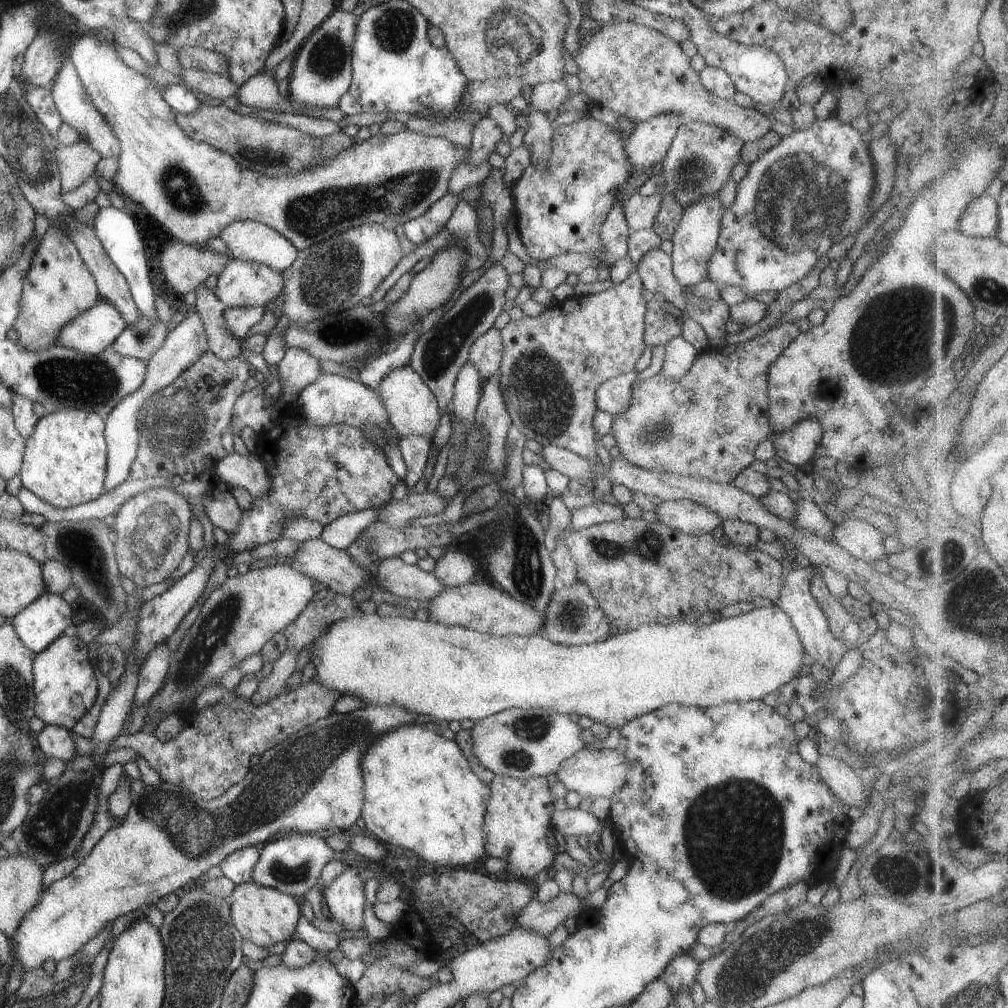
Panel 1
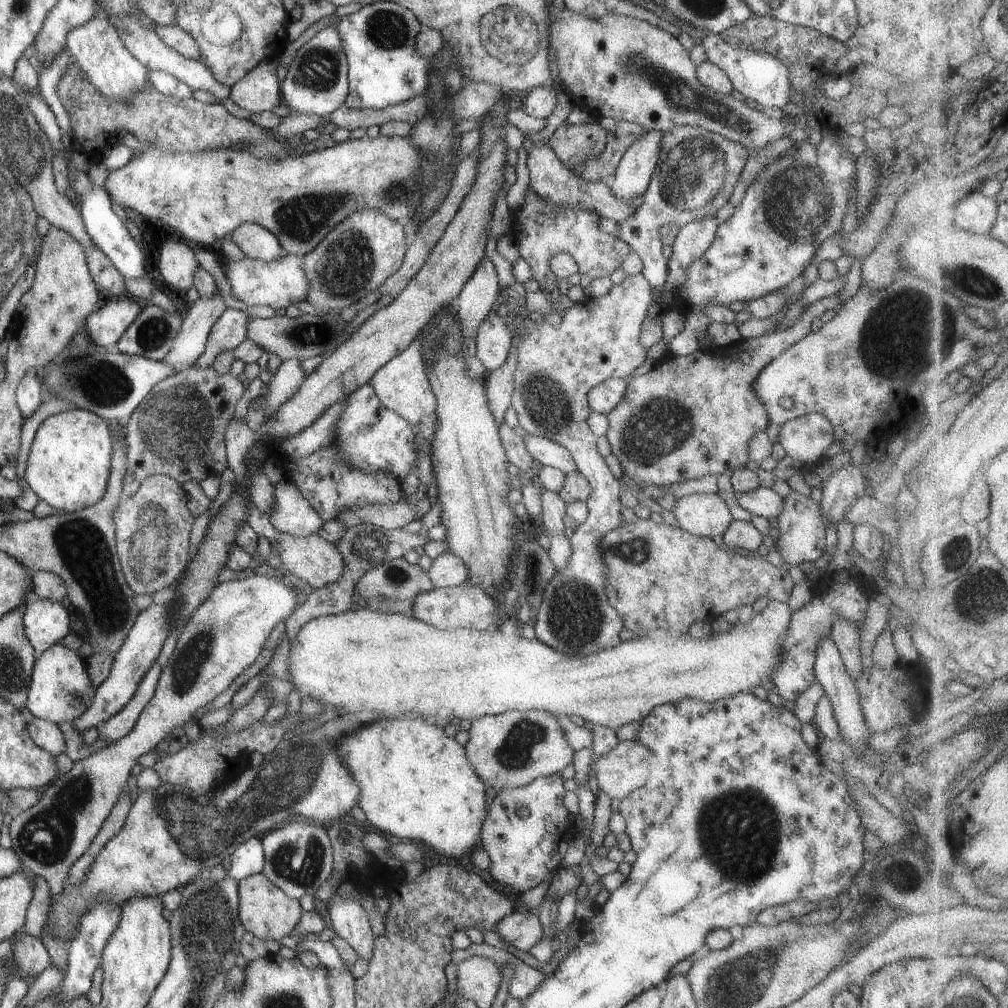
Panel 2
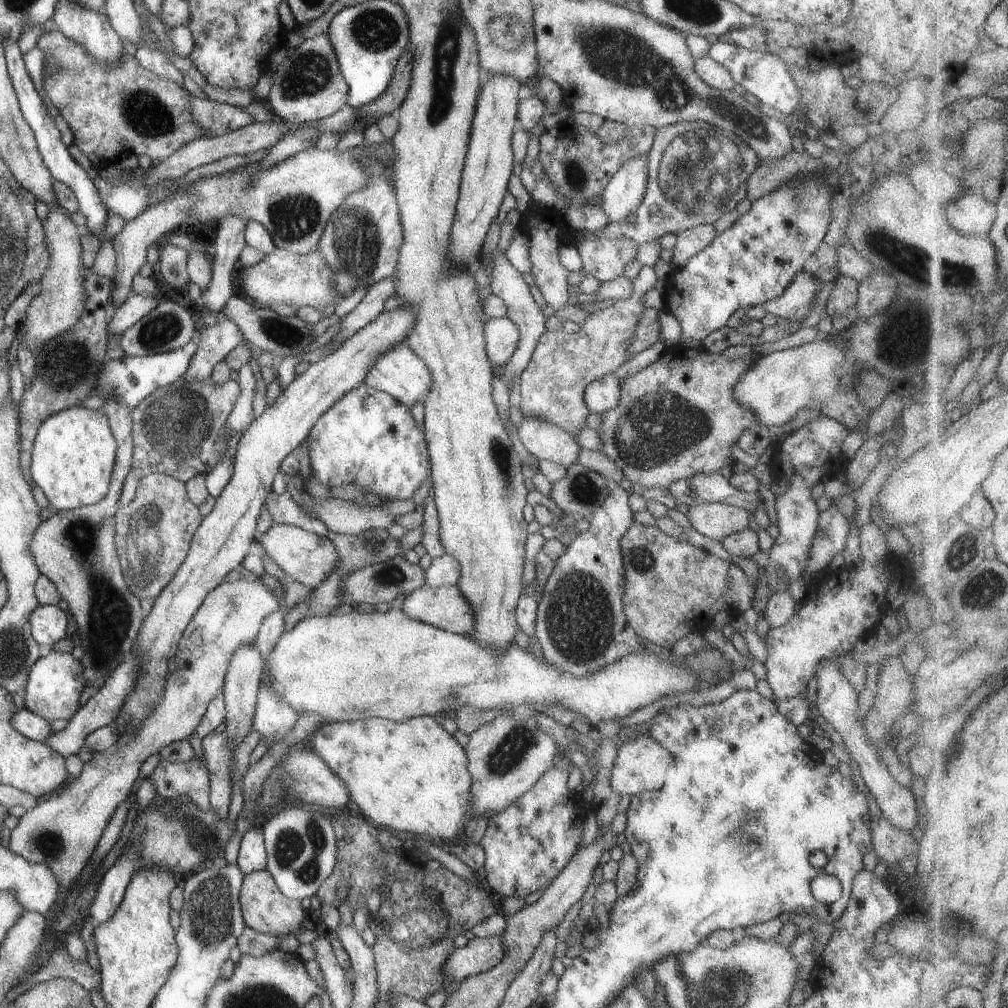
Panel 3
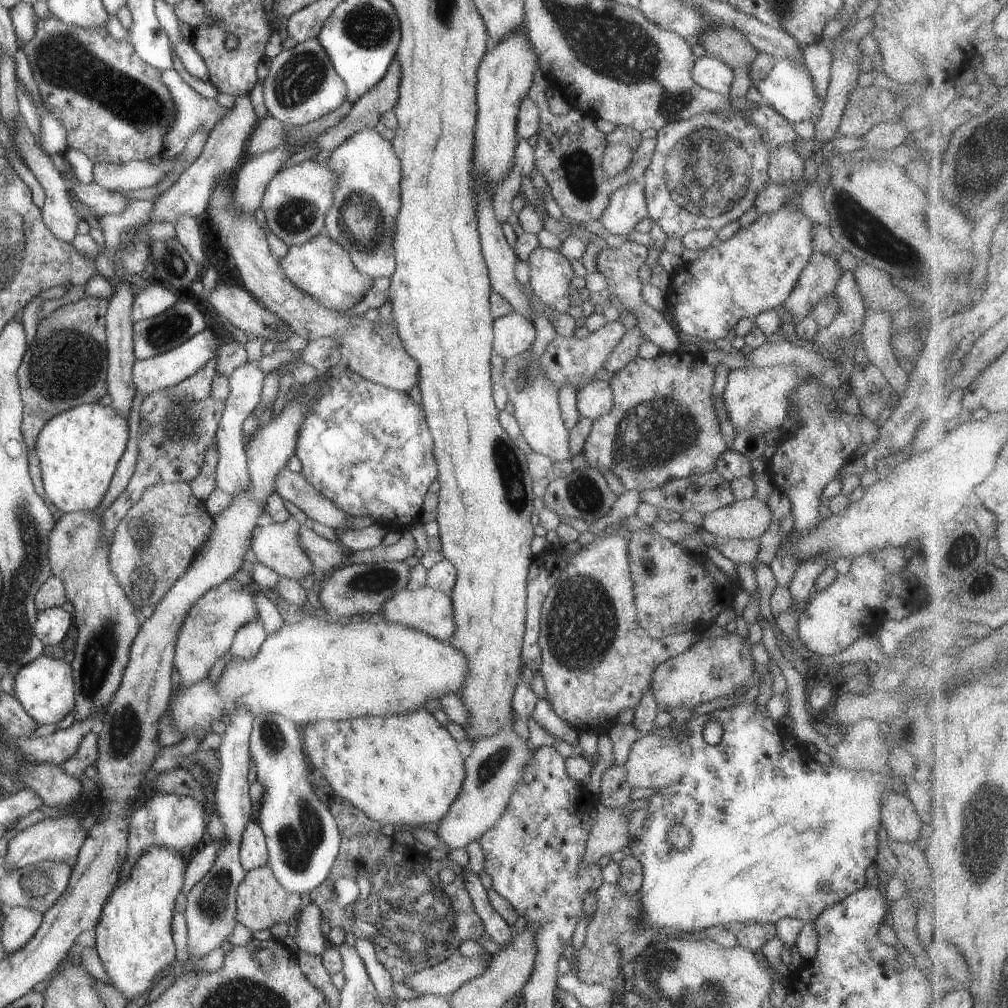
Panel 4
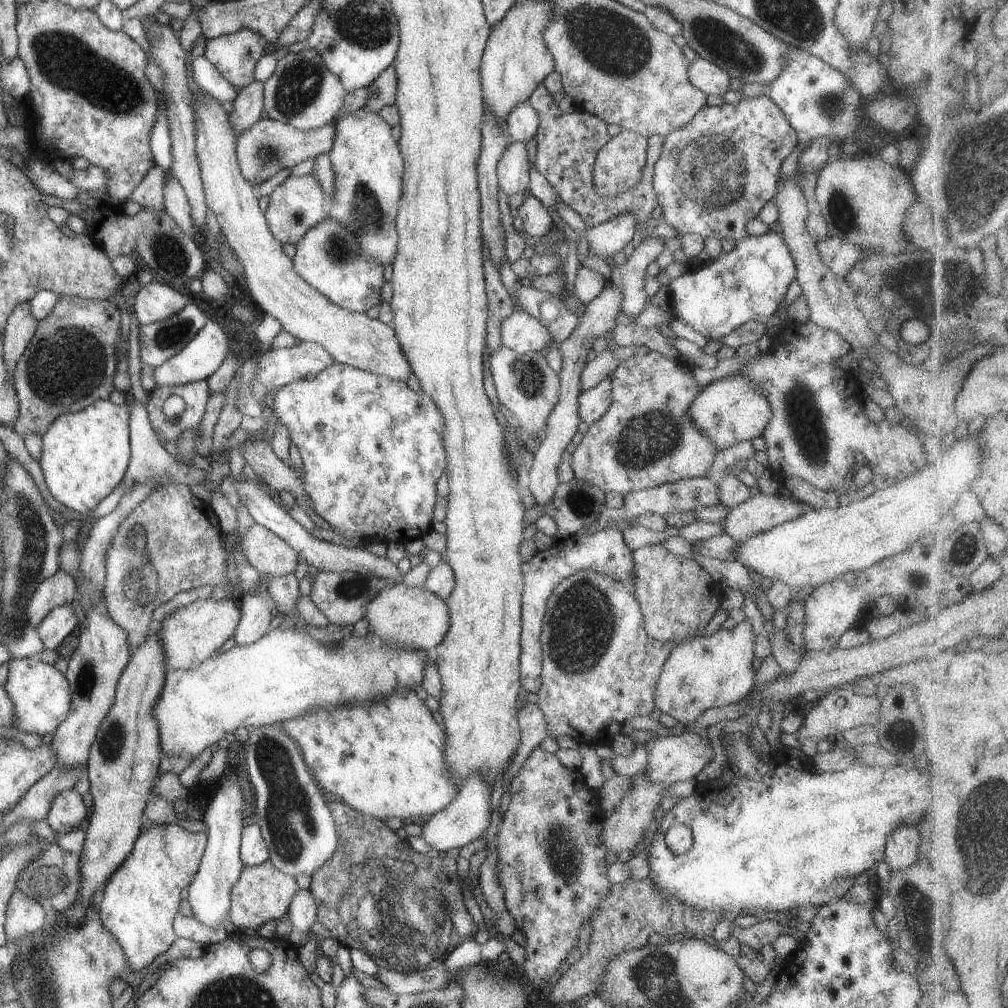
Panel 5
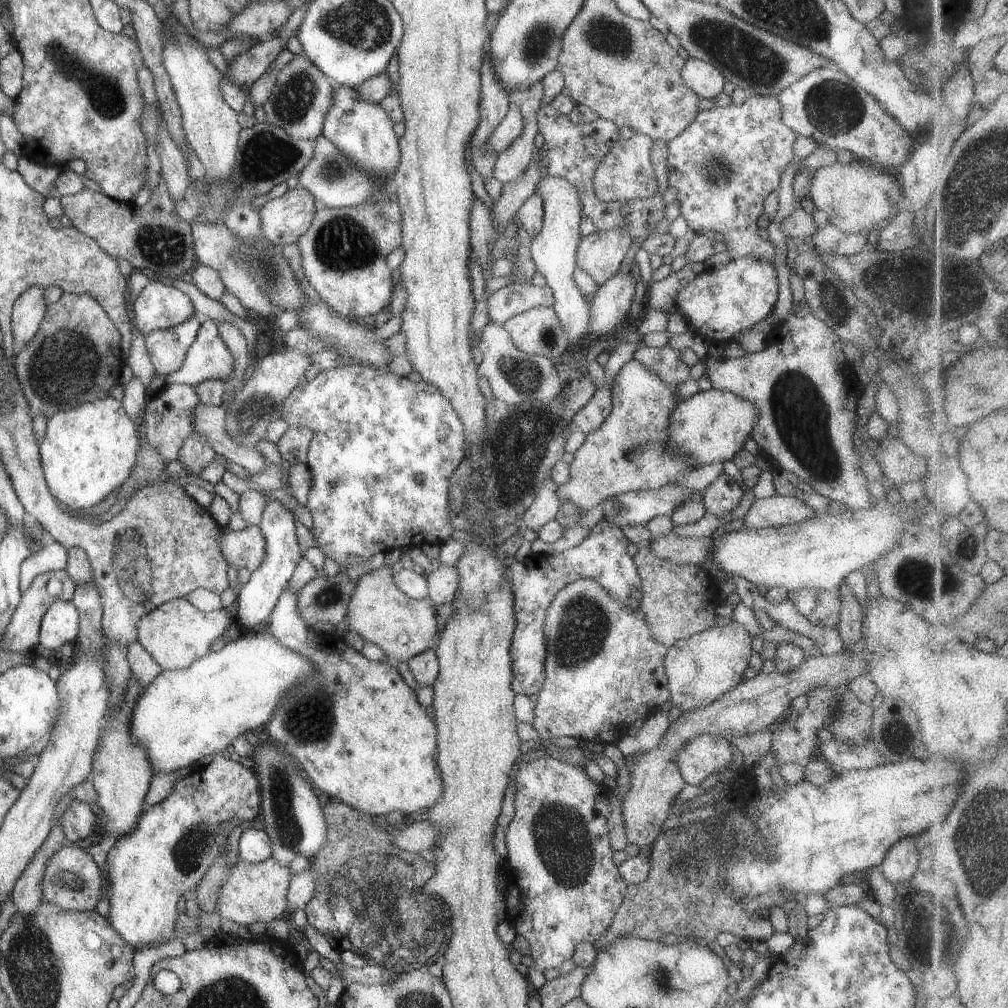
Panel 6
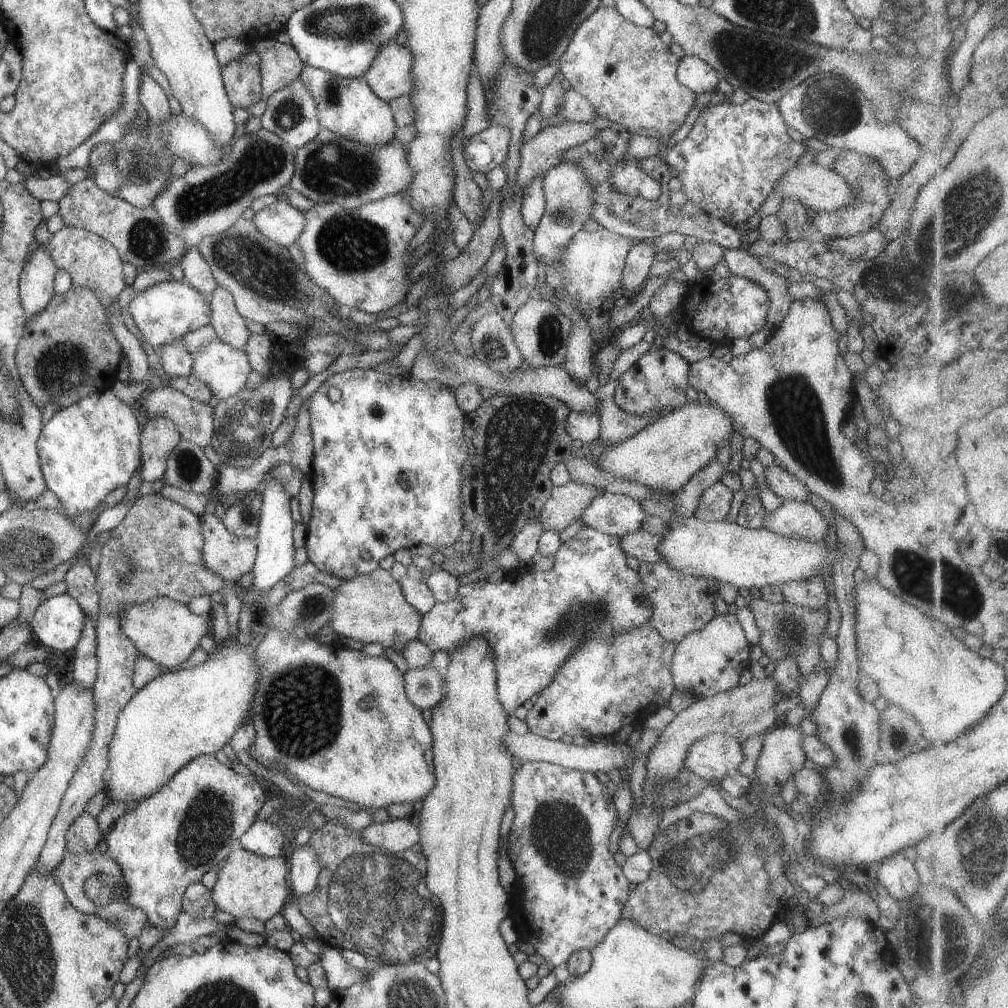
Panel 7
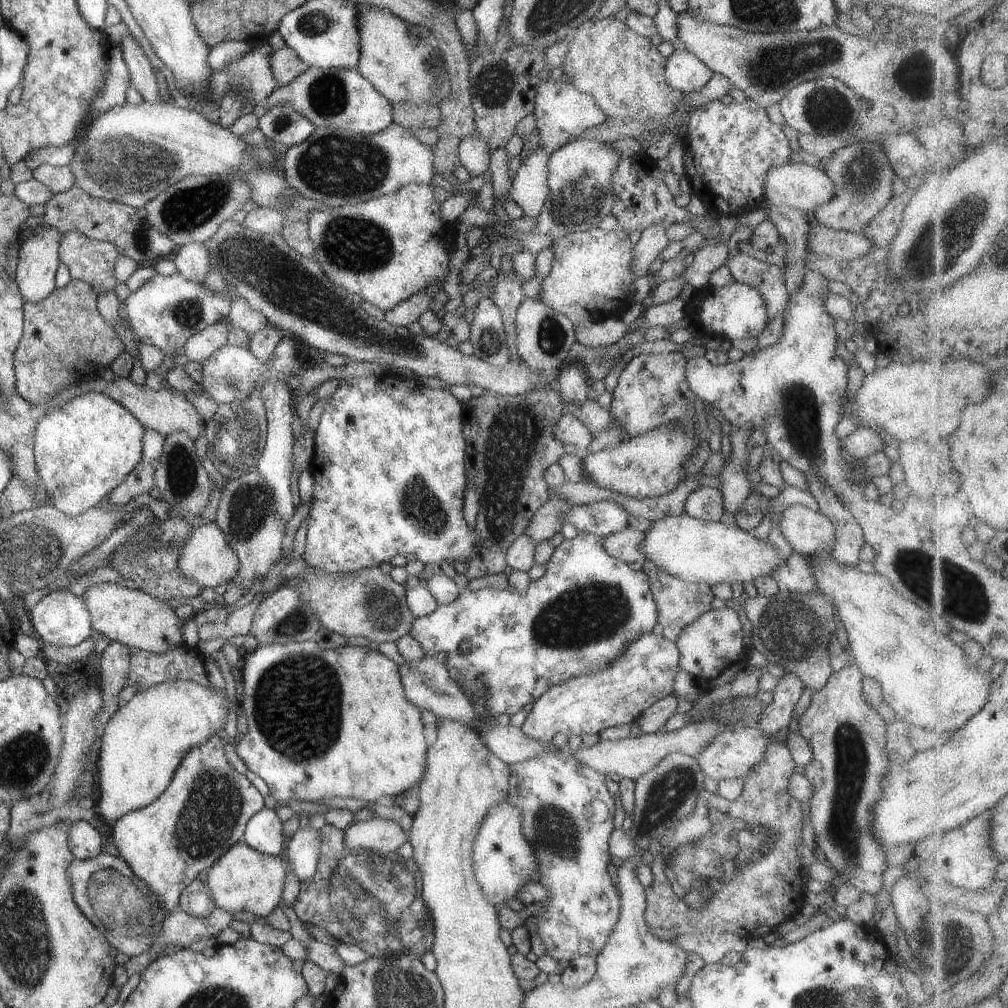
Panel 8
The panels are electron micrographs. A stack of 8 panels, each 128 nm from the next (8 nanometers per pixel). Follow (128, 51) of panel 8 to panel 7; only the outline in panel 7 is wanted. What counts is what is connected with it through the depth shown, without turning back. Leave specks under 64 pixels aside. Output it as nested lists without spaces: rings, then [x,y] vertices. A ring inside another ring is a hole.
[[[141,70],[140,83],[138,86],[138,101],[145,109],[149,121],[153,124],[162,123],[171,116],[167,95],[161,86]]]

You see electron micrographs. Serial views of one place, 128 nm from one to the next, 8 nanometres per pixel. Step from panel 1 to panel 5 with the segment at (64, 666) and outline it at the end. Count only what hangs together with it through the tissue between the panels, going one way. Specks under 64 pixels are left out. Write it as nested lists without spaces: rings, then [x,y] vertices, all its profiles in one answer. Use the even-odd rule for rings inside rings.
[[[33,658],[9,659],[5,683],[2,685],[14,704],[15,730],[37,734],[41,738],[53,732],[67,716],[70,707],[70,690],[64,674],[52,665]]]

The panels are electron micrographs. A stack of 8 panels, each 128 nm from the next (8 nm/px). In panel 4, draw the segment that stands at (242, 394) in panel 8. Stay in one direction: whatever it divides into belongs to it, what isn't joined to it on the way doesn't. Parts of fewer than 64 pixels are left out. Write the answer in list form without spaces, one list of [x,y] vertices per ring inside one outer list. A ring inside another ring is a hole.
[[[205,327],[175,348],[143,360],[135,359],[132,364],[134,389],[137,392],[148,395],[155,392],[155,390],[167,389],[189,378],[214,356],[213,352],[216,350],[216,340],[211,330]]]

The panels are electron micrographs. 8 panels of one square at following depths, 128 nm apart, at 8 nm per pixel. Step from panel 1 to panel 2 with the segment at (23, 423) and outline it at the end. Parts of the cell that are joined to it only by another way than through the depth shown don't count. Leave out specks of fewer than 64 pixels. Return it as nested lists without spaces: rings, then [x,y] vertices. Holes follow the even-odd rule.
[[[29,368],[23,377],[17,382],[15,398],[20,417],[25,420],[43,402],[46,394],[43,392],[41,382],[35,374],[35,369]]]

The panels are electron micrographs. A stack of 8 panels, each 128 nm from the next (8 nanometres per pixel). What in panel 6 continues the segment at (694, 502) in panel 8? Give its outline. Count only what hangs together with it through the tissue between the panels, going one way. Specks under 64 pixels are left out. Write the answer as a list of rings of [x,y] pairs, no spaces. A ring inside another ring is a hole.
[[[721,472],[715,481],[700,493],[700,499],[707,512],[722,518],[739,504],[741,490],[741,483]]]

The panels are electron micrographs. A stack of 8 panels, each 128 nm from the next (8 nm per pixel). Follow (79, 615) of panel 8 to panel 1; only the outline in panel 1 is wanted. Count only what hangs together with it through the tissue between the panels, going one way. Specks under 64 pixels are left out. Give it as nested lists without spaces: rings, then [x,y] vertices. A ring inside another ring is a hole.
[[[45,592],[10,618],[10,622],[31,652],[41,653],[61,633],[72,628],[71,606],[61,595]]]

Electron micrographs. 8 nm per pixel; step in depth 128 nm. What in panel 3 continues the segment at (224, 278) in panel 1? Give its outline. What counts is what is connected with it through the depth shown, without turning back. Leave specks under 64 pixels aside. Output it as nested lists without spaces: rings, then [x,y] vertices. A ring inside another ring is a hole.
[[[317,246],[305,254],[295,254],[285,249],[275,247],[263,260],[250,267],[241,268],[241,294],[254,304],[269,307],[273,303],[283,303],[294,307],[311,306],[318,309],[320,306],[336,306],[342,298],[335,289],[332,289],[332,270],[326,265]]]

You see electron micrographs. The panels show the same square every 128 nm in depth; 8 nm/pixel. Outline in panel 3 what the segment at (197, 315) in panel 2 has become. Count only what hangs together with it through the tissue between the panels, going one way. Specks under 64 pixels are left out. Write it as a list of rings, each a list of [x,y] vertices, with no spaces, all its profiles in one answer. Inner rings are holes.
[[[226,214],[220,218],[216,229],[215,242],[213,244],[215,252],[214,255],[210,257],[212,275],[209,284],[206,286],[206,289],[201,292],[198,299],[198,302],[202,304],[202,313],[204,307],[207,308],[207,310],[211,310],[211,312],[219,313],[222,306],[234,293],[234,285],[232,284],[233,266],[235,266],[234,262],[238,260],[239,252],[241,252],[241,249],[246,244],[243,233],[247,223],[247,219],[239,218],[232,214]]]

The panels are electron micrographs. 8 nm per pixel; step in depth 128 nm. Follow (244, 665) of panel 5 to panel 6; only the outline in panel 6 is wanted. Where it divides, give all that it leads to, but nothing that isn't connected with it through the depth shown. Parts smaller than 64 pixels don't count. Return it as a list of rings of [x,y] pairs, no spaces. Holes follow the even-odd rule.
[[[269,632],[261,634],[241,633],[236,639],[226,640],[224,646],[216,652],[207,652],[201,658],[194,660],[187,668],[177,670],[162,670],[155,678],[151,679],[151,682],[147,685],[147,688],[142,690],[140,697],[134,704],[134,709],[130,714],[130,738],[138,743],[140,747],[143,747],[148,754],[150,760],[150,767],[153,775],[157,773],[170,773],[177,769],[183,768],[191,763],[197,763],[197,760],[201,756],[207,756],[207,754],[215,755],[216,752],[227,748],[227,745],[236,737],[241,735],[245,730],[261,732],[263,726],[271,718],[272,712],[275,710],[280,698],[299,681],[302,681],[305,677],[312,677],[318,675],[316,667],[314,667],[303,655],[289,650],[287,647],[281,646],[275,642],[273,635]]]

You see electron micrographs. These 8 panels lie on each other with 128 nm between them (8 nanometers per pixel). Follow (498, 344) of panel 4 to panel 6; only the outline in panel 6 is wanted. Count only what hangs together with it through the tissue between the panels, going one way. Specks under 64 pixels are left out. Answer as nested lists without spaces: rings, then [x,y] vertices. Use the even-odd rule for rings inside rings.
[[[533,307],[508,318],[502,325],[512,338],[514,347],[528,355],[541,355],[556,362],[561,354],[569,349],[568,338],[552,307]]]

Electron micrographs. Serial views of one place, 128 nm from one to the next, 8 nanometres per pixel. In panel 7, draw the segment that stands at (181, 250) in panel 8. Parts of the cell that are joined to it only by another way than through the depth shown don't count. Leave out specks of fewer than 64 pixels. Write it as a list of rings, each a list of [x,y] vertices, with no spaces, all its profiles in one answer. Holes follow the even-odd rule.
[[[196,245],[188,247],[181,258],[177,260],[177,264],[181,267],[183,281],[195,290],[202,292],[203,295],[209,296],[217,286],[209,265],[201,258]]]

